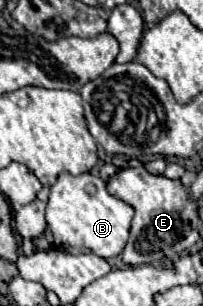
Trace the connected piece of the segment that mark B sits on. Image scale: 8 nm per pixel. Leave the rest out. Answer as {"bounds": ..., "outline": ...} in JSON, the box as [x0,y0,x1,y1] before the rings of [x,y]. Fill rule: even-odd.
{"bounds":[47,172,133,258],"outline":[[[63,172],[49,190],[47,202],[47,224],[53,234],[53,242],[63,252],[73,254],[95,254],[101,258],[119,256],[129,238],[129,226],[133,208],[123,200],[111,196],[105,182],[93,174],[71,176]],[[87,184],[95,184],[95,192],[87,192]]]}

